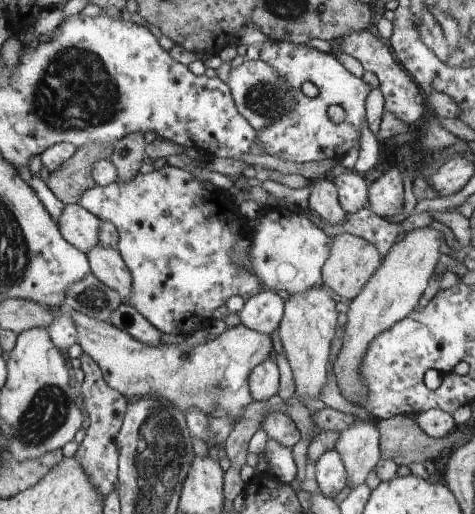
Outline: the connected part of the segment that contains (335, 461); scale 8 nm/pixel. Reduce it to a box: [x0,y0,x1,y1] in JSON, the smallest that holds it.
[314,450,348,498]

